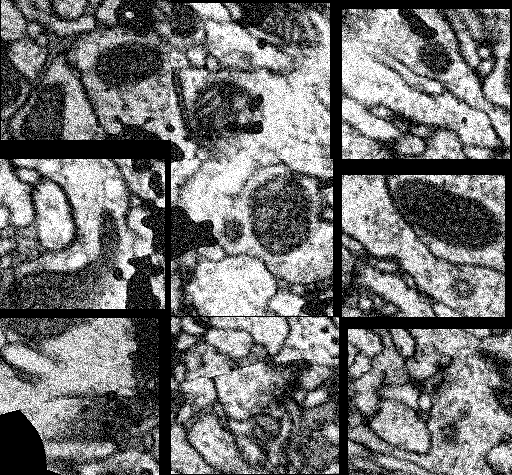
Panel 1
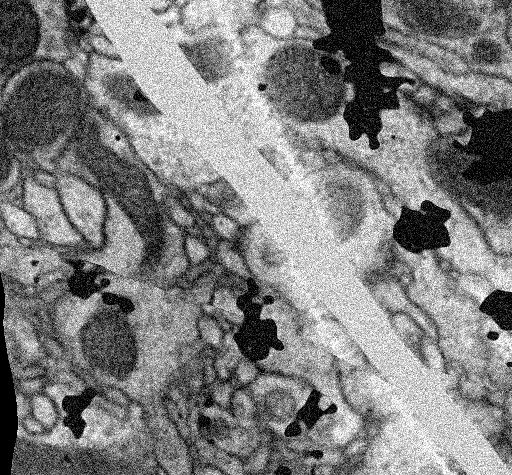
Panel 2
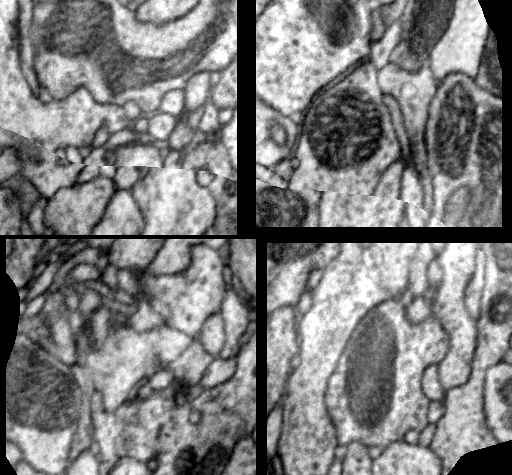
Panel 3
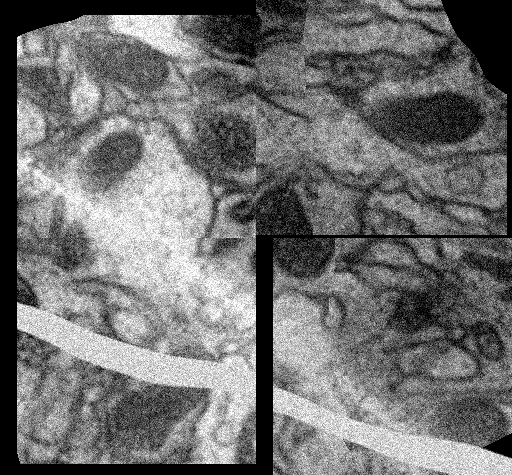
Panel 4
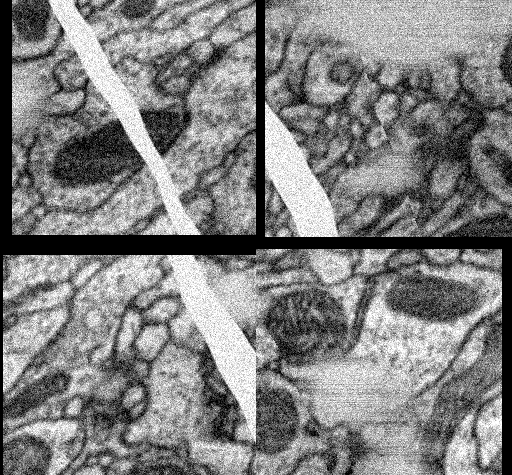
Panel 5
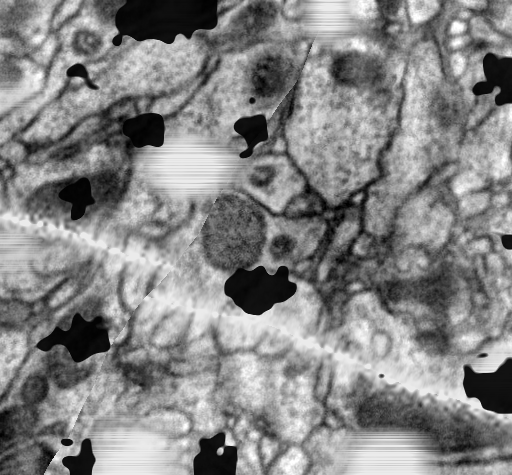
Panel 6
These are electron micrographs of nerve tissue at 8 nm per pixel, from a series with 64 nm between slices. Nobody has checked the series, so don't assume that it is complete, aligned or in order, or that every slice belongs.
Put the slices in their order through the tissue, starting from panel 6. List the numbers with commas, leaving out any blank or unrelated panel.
6, 4, 1, 3, 5, 2

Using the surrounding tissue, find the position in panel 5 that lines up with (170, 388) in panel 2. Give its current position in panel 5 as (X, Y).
(463, 96)

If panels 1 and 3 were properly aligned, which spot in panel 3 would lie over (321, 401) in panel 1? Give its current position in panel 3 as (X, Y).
(110, 298)

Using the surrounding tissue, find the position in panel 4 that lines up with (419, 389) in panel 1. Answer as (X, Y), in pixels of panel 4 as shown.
(445, 321)

